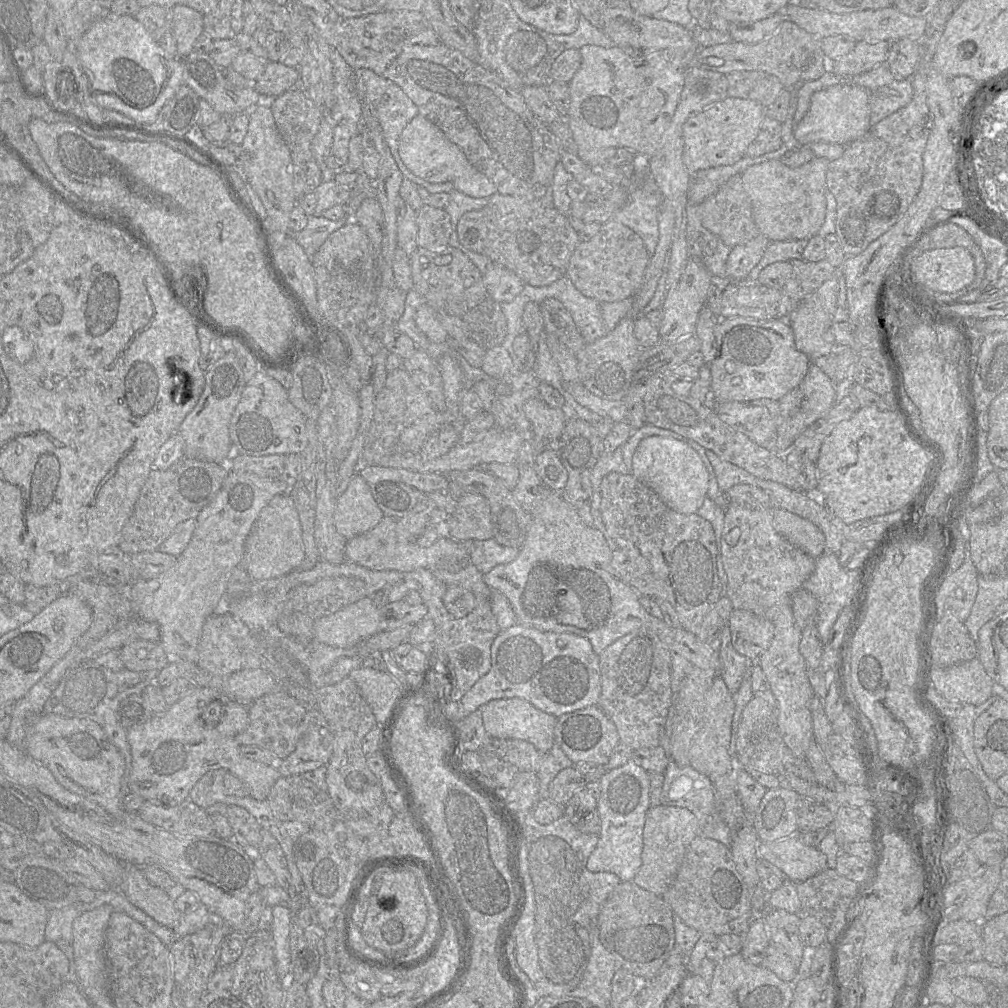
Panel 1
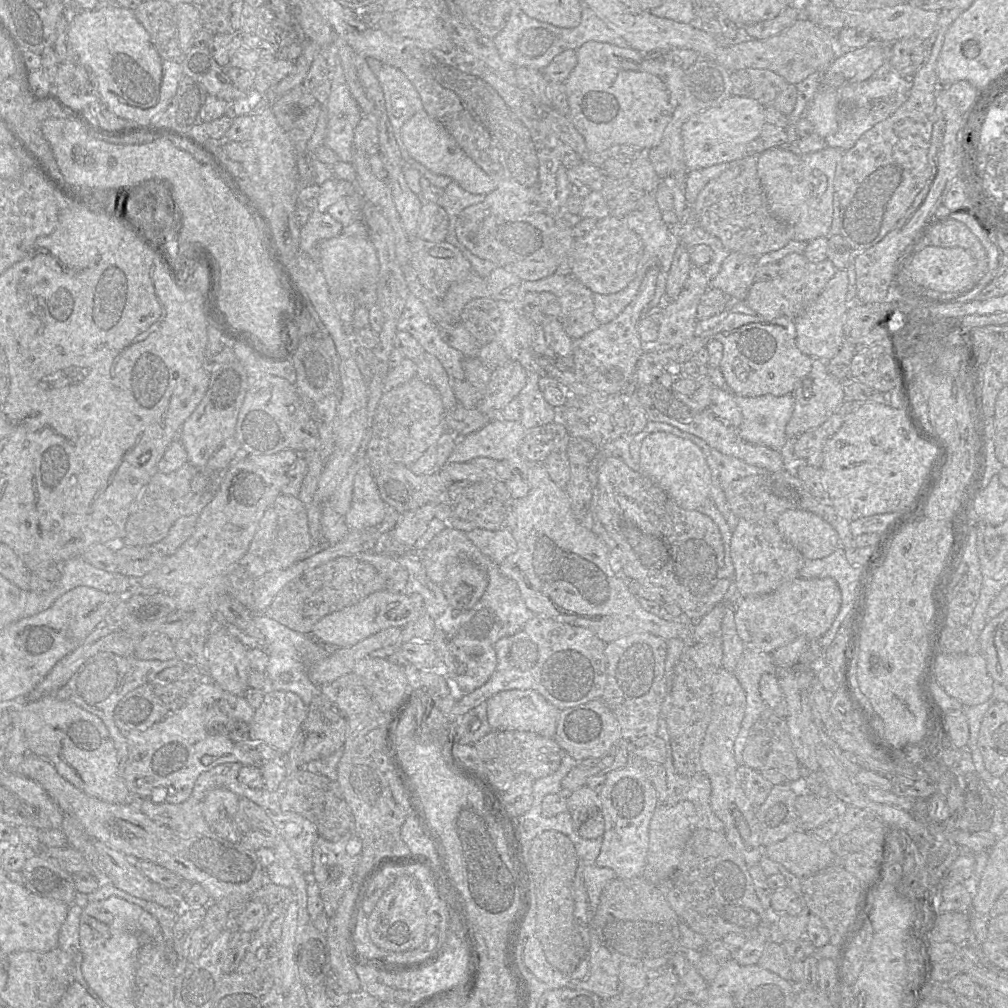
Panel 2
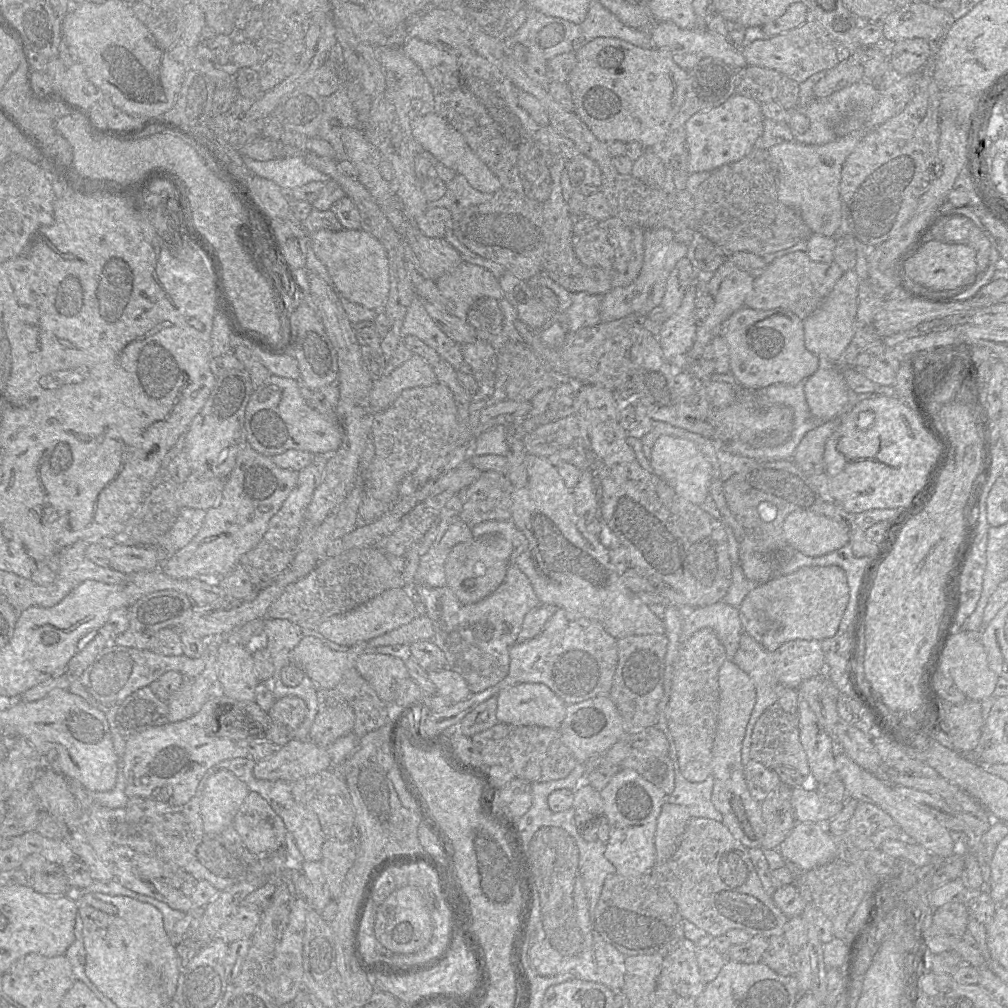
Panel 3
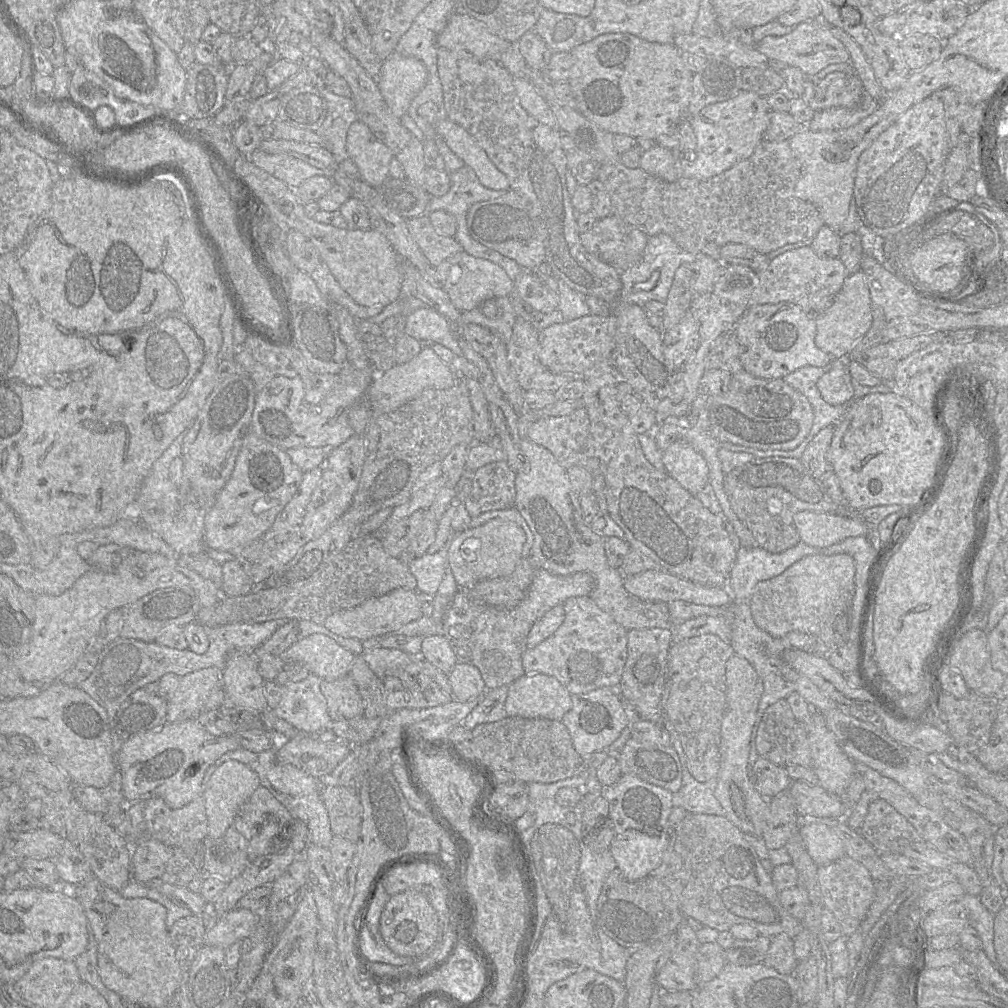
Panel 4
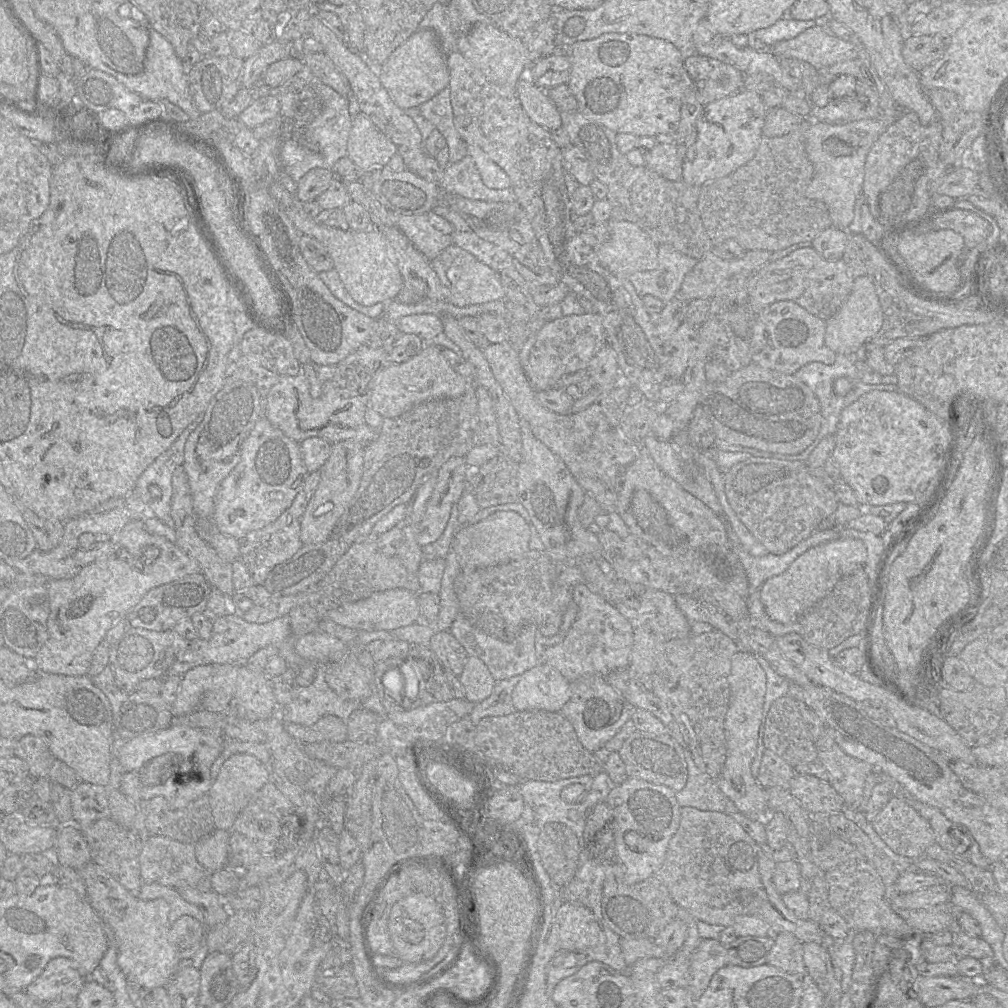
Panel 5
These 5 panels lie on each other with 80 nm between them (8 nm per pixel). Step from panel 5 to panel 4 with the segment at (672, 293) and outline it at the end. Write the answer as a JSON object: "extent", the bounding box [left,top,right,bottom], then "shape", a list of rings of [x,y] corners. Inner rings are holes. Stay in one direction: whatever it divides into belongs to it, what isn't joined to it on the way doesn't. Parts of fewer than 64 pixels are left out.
{"extent":[619,233,697,306],"shape":[[[660,233],[649,236],[640,260],[621,272],[622,289],[619,296],[620,301],[628,304],[637,304],[639,306],[644,306],[651,300],[665,303],[678,267],[684,263],[692,264],[696,257],[697,255],[682,249],[668,234]],[[655,271],[659,271],[660,273],[660,277],[655,287],[651,290],[638,288],[638,283],[645,283],[648,281]]]}

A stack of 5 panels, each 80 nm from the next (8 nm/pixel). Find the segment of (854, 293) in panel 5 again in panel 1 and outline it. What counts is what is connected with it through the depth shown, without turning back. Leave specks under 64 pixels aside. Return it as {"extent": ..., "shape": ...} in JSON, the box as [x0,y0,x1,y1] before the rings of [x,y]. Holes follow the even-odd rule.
{"extent":[789,269,839,359],"shape":[[[836,269],[834,277],[824,282],[814,293],[807,296],[789,315],[796,349],[807,355],[810,359],[828,355],[834,349],[834,335],[831,325],[837,309],[838,286],[839,280]]]}

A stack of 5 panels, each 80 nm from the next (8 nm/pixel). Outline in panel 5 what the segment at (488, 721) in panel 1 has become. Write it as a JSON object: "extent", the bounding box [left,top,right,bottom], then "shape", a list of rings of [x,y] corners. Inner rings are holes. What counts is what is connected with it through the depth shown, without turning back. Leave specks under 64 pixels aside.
{"extent":[511,664,570,712],"shape":[[[538,664],[521,675],[511,698],[516,711],[560,712],[570,697],[569,681],[557,669]]]}

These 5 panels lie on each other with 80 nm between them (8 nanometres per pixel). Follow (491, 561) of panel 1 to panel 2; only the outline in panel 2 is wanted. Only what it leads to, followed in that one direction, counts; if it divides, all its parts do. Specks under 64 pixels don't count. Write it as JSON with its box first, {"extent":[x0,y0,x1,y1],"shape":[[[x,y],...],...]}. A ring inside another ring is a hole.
{"extent":[467,527,517,565],"shape":[[[508,527],[494,531],[475,528],[467,536],[484,555],[498,565],[517,550],[517,542]]]}

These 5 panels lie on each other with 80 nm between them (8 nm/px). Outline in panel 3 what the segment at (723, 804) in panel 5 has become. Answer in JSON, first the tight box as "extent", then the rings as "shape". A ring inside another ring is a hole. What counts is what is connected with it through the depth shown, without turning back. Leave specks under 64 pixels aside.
{"extent":[666,768,722,822],"shape":[[[676,768],[675,787],[666,802],[687,807],[691,818],[709,818],[722,822],[721,813],[711,801],[714,779],[709,776],[703,782],[688,781]]]}

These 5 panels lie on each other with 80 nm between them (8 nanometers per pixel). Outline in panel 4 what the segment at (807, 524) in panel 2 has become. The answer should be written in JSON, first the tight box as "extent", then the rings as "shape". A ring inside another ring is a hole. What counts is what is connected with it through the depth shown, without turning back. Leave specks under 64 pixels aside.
{"extent":[793,511,869,547],"shape":[[[800,511],[793,518],[800,541],[812,547],[828,547],[849,537],[866,536],[869,526],[860,516]]]}

